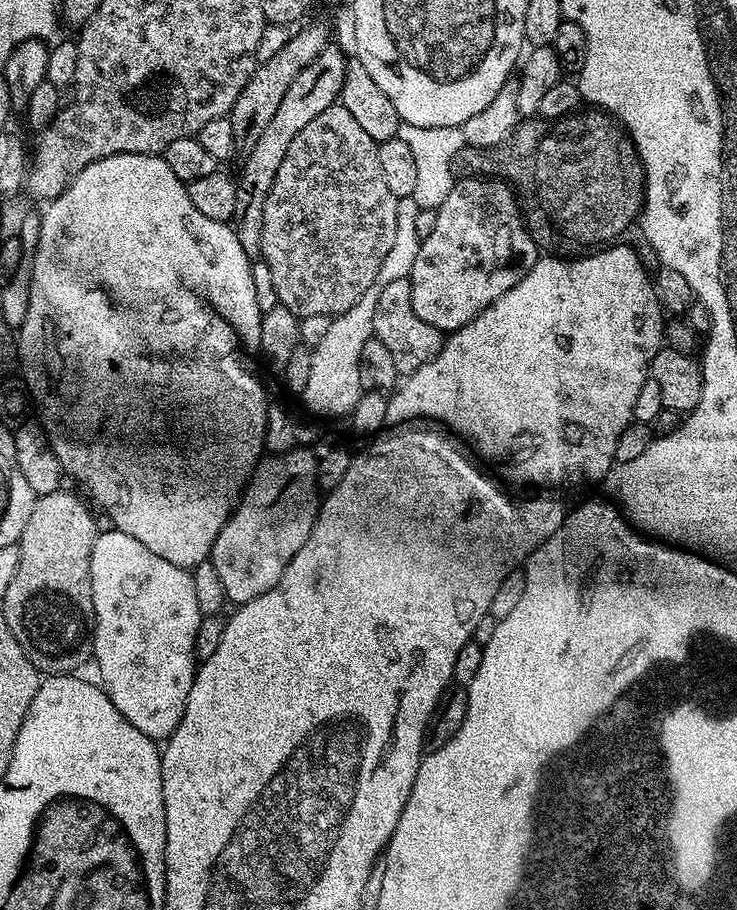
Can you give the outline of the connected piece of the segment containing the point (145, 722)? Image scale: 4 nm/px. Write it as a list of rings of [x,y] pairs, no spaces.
[[[115,530],[101,531],[94,542],[94,548],[90,550],[90,590],[92,591],[92,601],[94,602],[94,614],[96,615],[94,627],[92,629],[92,656],[96,668],[100,671],[99,683],[104,689],[104,693],[114,702],[118,714],[130,722],[137,730],[142,730],[151,740],[163,742],[174,734],[178,722],[182,722],[182,714],[186,710],[186,698],[190,698],[190,686],[196,677],[198,667],[198,657],[196,655],[196,638],[198,636],[198,626],[201,622],[201,614],[198,610],[198,597],[194,594],[194,582],[191,571],[182,566],[174,566],[174,562],[166,562],[166,558],[158,558],[158,554],[146,550],[142,542],[135,538],[130,538],[130,534],[122,534]]]

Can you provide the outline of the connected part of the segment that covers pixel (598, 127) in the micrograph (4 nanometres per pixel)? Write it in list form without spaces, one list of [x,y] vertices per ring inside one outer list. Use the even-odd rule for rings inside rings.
[[[577,110],[551,125],[554,134],[565,138],[568,144],[568,192],[560,192],[556,184],[552,184],[552,176],[544,176],[544,180],[532,180],[528,188],[520,184],[520,180],[512,180],[516,188],[520,188],[520,200],[524,200],[523,213],[525,214],[525,226],[532,235],[532,241],[536,243],[539,260],[558,260],[560,252],[588,252],[590,248],[600,248],[602,240],[612,242],[624,232],[641,231],[641,218],[644,213],[644,165],[640,163],[640,156],[632,137],[609,113],[603,110]],[[572,172],[576,172],[576,188],[572,188]],[[568,196],[596,196],[600,200],[600,210],[590,212],[590,208],[584,208],[584,204],[568,204]]]

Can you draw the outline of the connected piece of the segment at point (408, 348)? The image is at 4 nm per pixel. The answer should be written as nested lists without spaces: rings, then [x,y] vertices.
[[[410,279],[386,282],[382,294],[378,294],[378,303],[374,306],[374,326],[372,335],[375,340],[386,346],[392,355],[394,366],[401,377],[409,376],[418,366],[426,366],[442,350],[446,336],[428,322],[422,322],[410,302]]]

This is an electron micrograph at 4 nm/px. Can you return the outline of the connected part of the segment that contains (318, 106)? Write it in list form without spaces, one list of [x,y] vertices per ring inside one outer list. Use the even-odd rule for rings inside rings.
[[[329,46],[302,70],[290,82],[286,94],[282,98],[278,111],[274,118],[270,118],[270,123],[266,125],[266,130],[258,134],[258,142],[243,157],[244,165],[240,168],[240,176],[236,180],[236,197],[234,198],[234,214],[230,221],[233,230],[238,234],[238,242],[242,250],[246,250],[249,258],[259,257],[262,246],[262,214],[266,206],[266,198],[274,186],[274,174],[278,174],[278,166],[282,166],[282,158],[286,158],[286,150],[290,142],[294,142],[294,137],[298,135],[298,130],[306,126],[322,110],[326,110],[332,104],[337,103],[342,90],[342,82],[346,78],[346,66],[348,60],[335,46]]]

